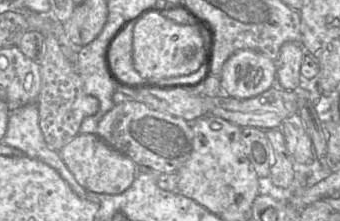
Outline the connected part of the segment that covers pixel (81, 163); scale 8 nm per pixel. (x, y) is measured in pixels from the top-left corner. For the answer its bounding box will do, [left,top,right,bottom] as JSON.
[58,133,136,194]

